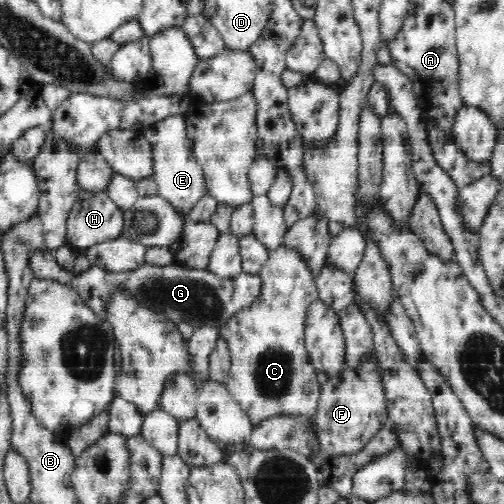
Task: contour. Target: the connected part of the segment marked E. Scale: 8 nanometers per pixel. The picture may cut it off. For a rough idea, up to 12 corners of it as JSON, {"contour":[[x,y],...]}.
{"contour":[[183,116],[141,131],[158,194],[188,216],[207,194]]}

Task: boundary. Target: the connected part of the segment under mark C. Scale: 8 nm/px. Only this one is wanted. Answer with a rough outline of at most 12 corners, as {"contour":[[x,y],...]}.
{"contour":[[281,245],[260,296],[218,329],[232,398],[253,426],[314,424],[321,385],[305,347],[319,300]]}

